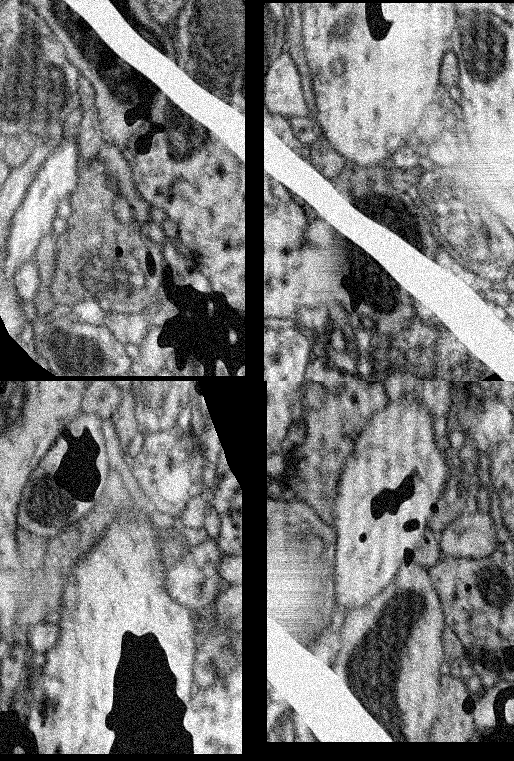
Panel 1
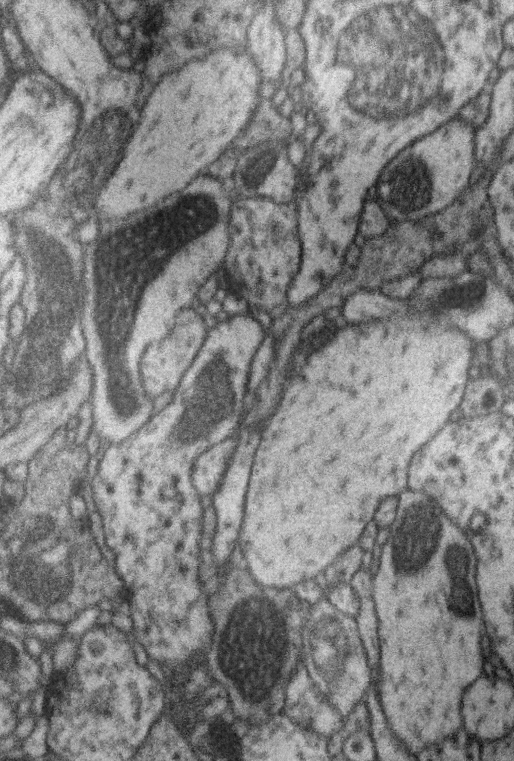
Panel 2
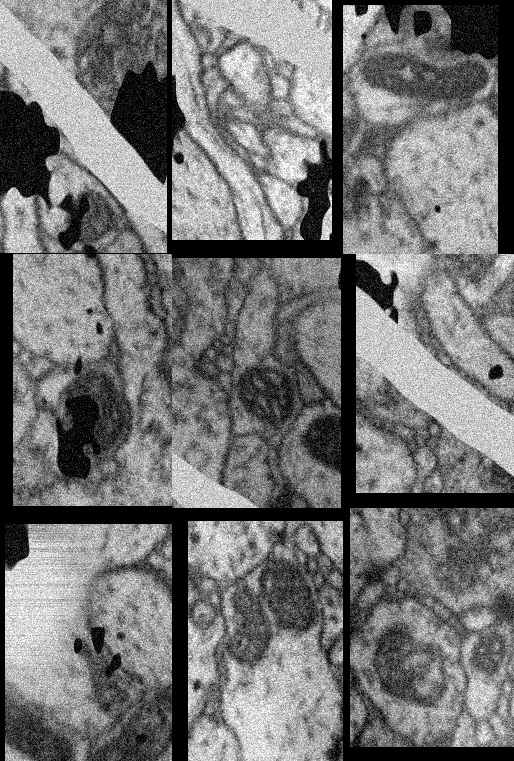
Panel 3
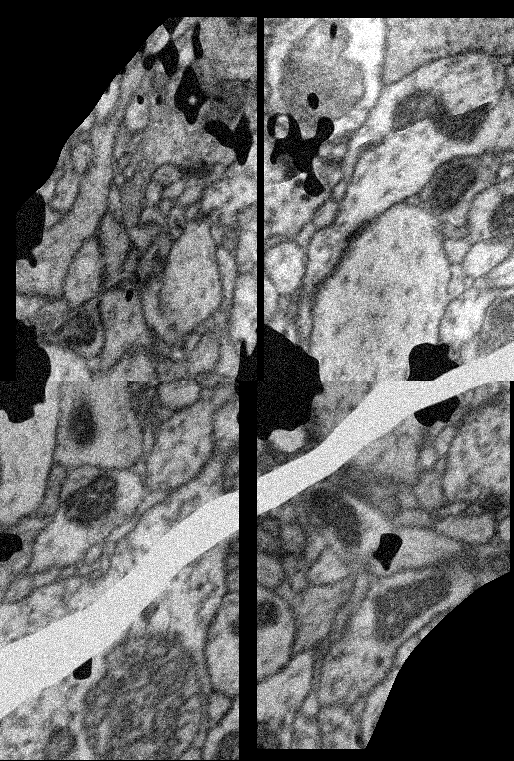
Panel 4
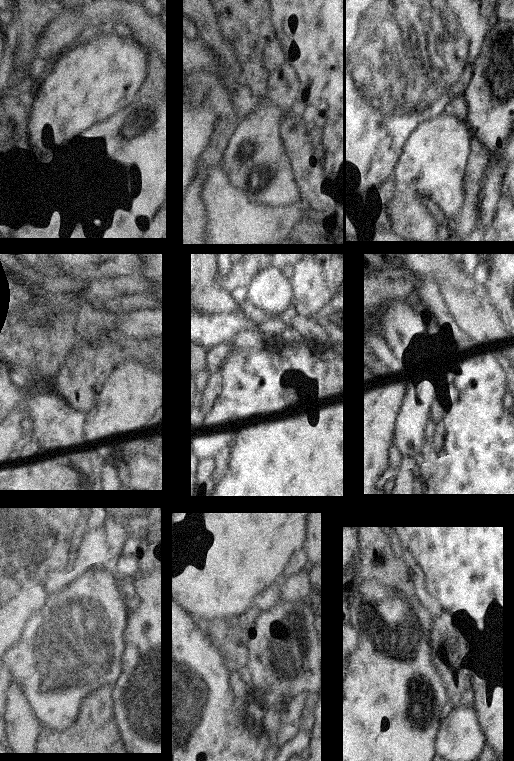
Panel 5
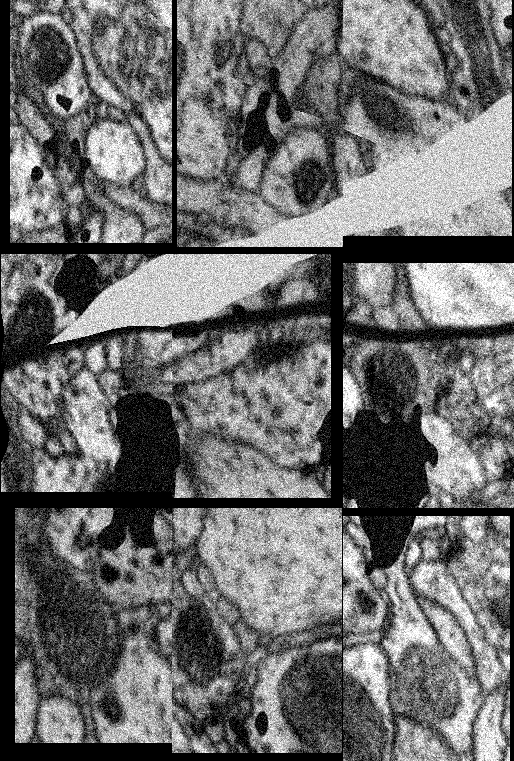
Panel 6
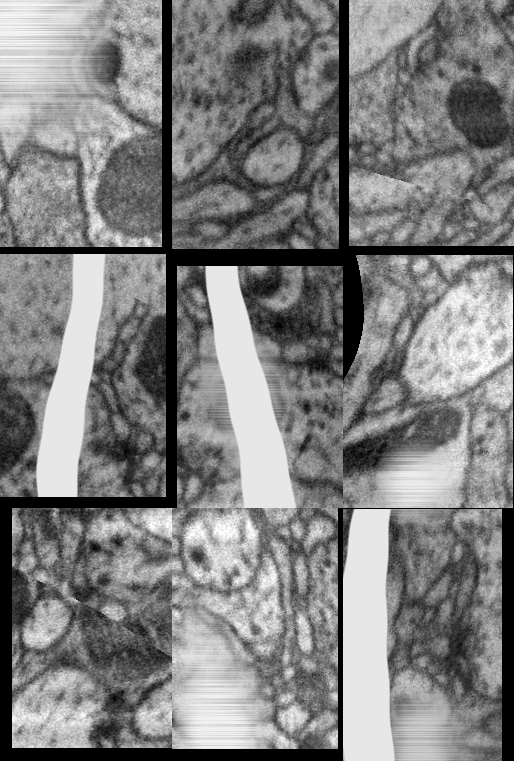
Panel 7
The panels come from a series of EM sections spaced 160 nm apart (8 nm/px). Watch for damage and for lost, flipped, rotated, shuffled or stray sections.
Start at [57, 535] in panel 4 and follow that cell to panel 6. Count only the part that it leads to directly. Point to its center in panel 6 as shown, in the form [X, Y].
[299, 181]

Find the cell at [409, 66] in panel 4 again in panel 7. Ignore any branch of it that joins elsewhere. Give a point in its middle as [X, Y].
[41, 200]

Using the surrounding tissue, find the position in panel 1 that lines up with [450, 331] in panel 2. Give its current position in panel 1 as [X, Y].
[148, 622]

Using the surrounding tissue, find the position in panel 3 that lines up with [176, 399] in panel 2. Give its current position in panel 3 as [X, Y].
[306, 131]

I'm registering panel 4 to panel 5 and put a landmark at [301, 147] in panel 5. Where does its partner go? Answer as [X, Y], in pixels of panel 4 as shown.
[104, 531]

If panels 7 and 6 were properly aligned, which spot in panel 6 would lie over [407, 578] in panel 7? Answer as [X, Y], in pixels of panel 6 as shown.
[279, 27]

